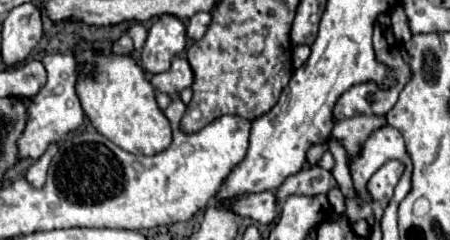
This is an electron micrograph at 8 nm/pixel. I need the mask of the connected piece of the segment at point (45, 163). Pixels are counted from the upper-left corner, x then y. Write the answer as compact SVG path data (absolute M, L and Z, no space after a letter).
M49 145L47 151L45 151L45 155L41 155L41 159L37 159L37 161L27 169L25 179L27 179L35 189L41 189L41 187L45 185L47 169L49 169L49 163L51 163L51 159L55 157L55 153L57 153L57 145L55 145L55 147Z

